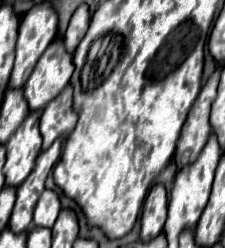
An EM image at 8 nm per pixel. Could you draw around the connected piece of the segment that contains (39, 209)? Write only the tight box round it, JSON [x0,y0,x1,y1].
[34,190,60,228]

